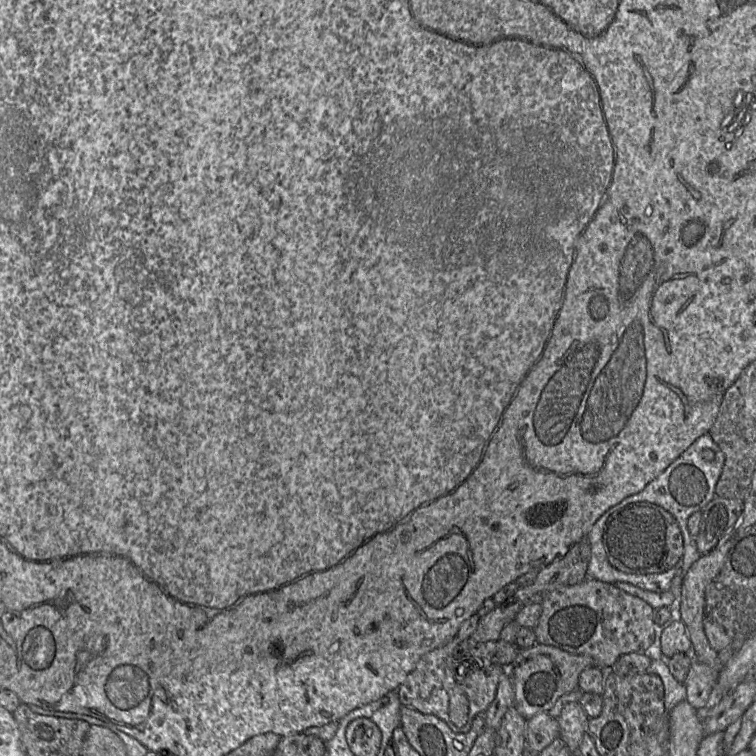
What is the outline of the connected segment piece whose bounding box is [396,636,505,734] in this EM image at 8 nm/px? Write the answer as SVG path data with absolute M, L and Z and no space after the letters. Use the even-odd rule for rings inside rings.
M455 636L423 655L396 691L402 705L438 717L456 734L467 733L475 716L485 713L495 698L500 676L505 673L505 667L459 651L459 644Z

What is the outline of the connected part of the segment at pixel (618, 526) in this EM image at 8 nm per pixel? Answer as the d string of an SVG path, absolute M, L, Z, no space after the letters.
M636 502L614 511L606 523L603 547L618 570L630 574L659 574L674 568L683 557L683 536L674 516L656 504Z

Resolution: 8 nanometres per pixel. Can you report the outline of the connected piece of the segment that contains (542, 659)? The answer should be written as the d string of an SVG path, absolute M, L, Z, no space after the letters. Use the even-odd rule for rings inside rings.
M537 642L532 647L522 648L513 667L509 668L515 691L514 707L526 720L549 711L560 696L579 688L580 673L593 666L592 657L569 653L555 646Z

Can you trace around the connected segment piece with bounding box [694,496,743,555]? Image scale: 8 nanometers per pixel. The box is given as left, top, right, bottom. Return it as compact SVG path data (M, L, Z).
M715 496L702 508L700 531L694 537L701 555L713 550L736 526L743 511L743 500Z

